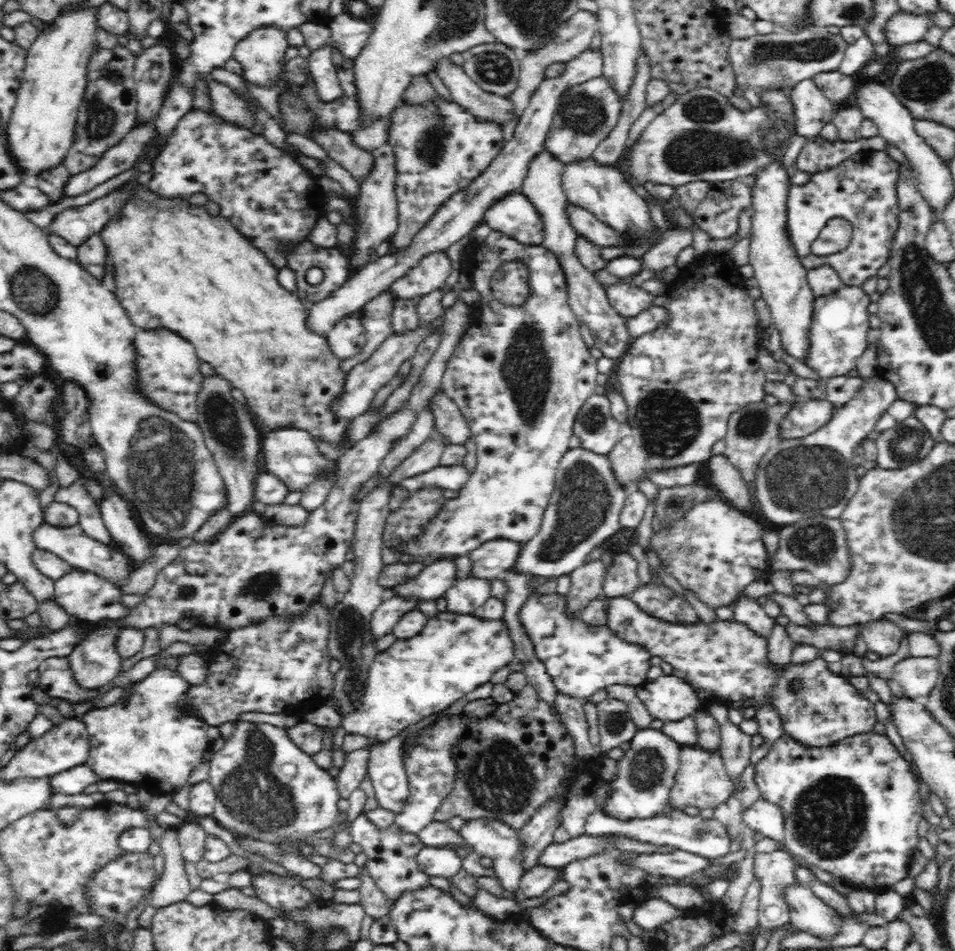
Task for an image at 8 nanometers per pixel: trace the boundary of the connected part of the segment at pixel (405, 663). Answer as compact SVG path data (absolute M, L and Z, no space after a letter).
M448 611L438 613L435 617L431 618L426 628L422 630L422 633L410 638L396 637L390 646L387 646L385 649L382 649L381 652L376 653L376 656L374 657L370 667L368 687L366 688L367 692L362 700L362 706L360 706L360 710L358 710L358 712L352 712L350 716L343 718L341 725L345 728L348 734L362 734L370 738L374 738L374 740L378 740L378 742L384 742L393 734L398 734L398 732L406 728L406 726L416 723L422 720L422 718L433 713L444 710L446 707L461 699L466 694L472 692L478 686L488 682L493 672L511 662L511 656L512 651L510 637L508 636L506 624L503 622L503 620L482 621L468 614L456 614Z

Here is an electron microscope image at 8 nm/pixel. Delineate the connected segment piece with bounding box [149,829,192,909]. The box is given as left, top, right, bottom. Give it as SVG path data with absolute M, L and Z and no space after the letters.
M168 829L159 843L164 853L164 870L154 883L149 902L150 906L157 909L186 899L192 890L184 870L176 829Z

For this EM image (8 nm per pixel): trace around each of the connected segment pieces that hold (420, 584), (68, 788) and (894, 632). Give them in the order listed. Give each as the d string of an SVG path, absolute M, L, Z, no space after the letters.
M440 558L425 564L420 574L410 582L396 586L388 594L411 594L420 600L437 600L443 597L448 588L454 586L458 576L458 558Z
M88 763L70 765L64 770L59 770L52 776L54 792L64 794L76 794L82 792L86 786L99 781L98 773L92 770Z
M882 618L871 623L861 636L869 650L876 651L880 656L885 657L898 650L900 642L906 634L898 624Z

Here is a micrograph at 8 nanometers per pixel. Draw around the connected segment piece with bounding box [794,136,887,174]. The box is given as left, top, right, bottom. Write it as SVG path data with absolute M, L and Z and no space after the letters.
M818 136L808 139L800 154L794 160L798 171L808 171L812 174L822 169L832 168L843 160L861 151L884 151L886 143L880 139L862 138L855 142L826 141Z

